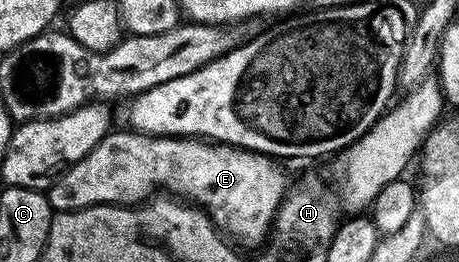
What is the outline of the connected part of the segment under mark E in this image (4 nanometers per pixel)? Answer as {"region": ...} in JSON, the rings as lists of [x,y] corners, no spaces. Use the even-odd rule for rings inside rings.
{"region":[[[126,131],[108,132],[101,138],[101,142],[97,142],[97,146],[93,146],[93,150],[89,150],[85,158],[54,177],[45,195],[56,213],[78,212],[81,208],[94,208],[97,204],[138,206],[150,201],[157,190],[162,190],[172,197],[182,198],[202,208],[220,233],[226,234],[232,241],[240,240],[243,244],[259,246],[268,239],[277,210],[289,191],[287,176],[275,165],[278,163],[272,157],[248,152],[246,148],[236,148],[230,144],[208,142],[202,138],[147,136],[144,132]]]}

